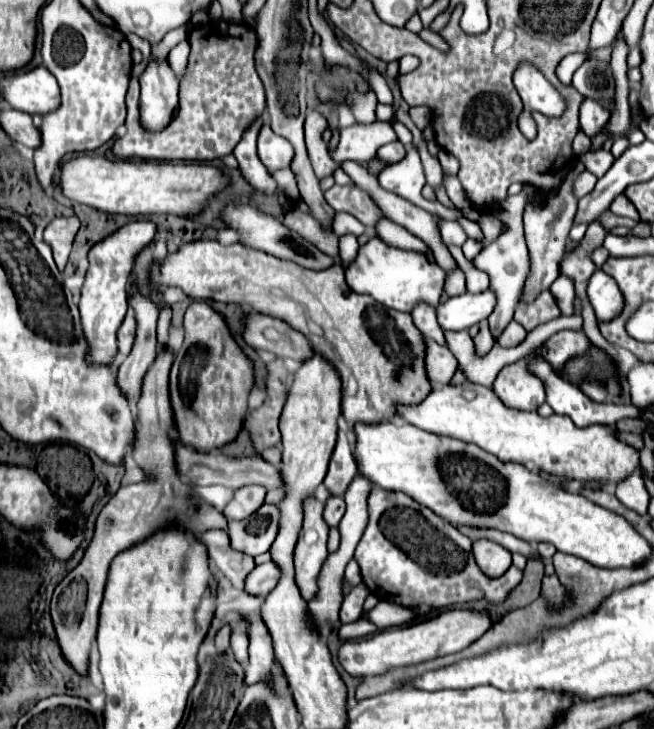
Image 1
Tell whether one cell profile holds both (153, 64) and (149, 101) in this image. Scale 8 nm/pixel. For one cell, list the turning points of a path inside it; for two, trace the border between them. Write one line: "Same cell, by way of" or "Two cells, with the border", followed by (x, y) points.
Same cell, by way of (156, 93)

